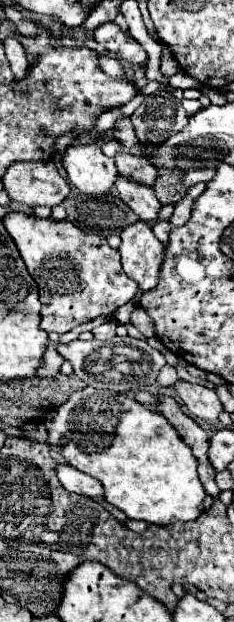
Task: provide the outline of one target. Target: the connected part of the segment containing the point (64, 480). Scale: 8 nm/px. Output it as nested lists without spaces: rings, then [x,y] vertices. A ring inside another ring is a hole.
[[[59,464],[59,466],[57,466],[57,478],[59,478],[59,482],[61,482],[69,492],[83,494],[83,496],[89,496],[89,498],[101,498],[101,500],[105,500],[101,482],[97,482],[93,476],[83,474],[81,470],[77,470],[77,468],[73,468],[73,466],[61,466],[61,464]]]

